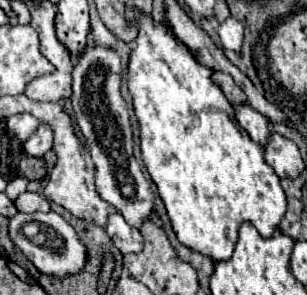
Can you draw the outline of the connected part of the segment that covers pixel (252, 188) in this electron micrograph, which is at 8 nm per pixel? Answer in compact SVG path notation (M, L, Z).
M140 16L140 34L128 64L128 88L140 122L144 166L152 182L158 186L158 194L166 206L178 242L214 262L226 262L234 254L242 222L252 222L264 238L272 238L286 214L288 202L280 178L264 162L262 146L252 142L252 138L236 124L232 104L210 80L210 74L212 70L202 66L166 26L158 24L152 16Z

